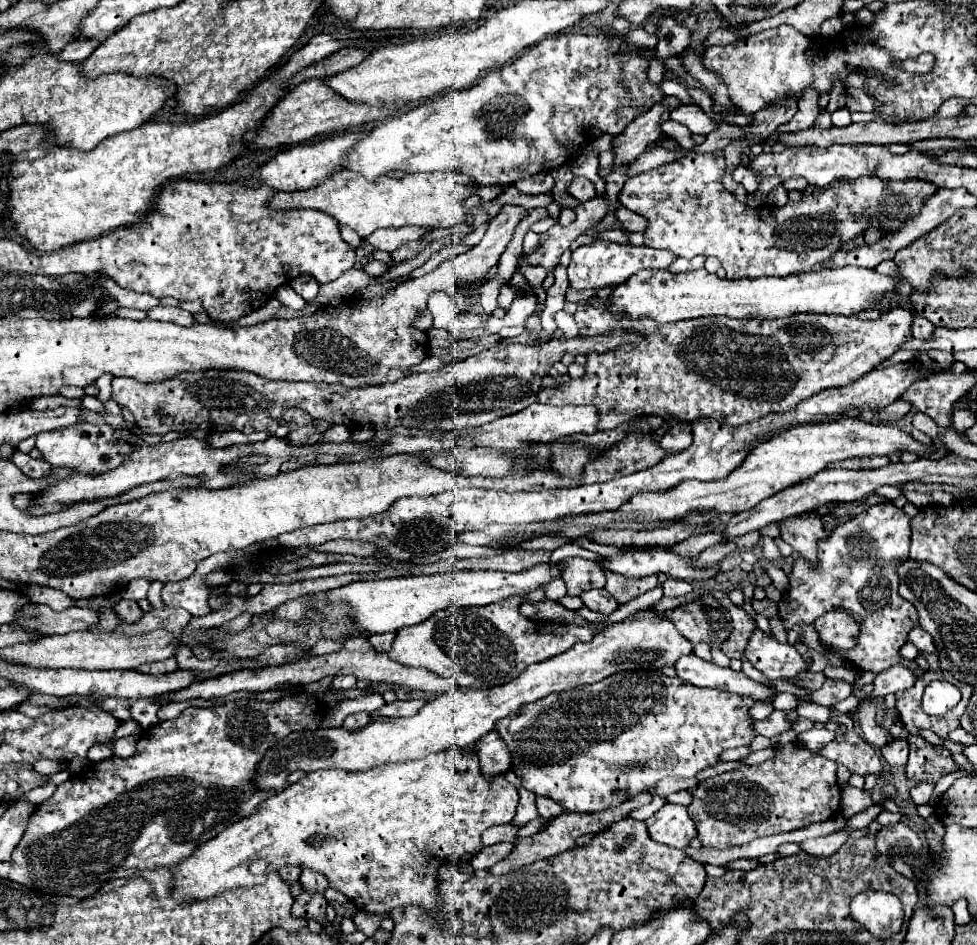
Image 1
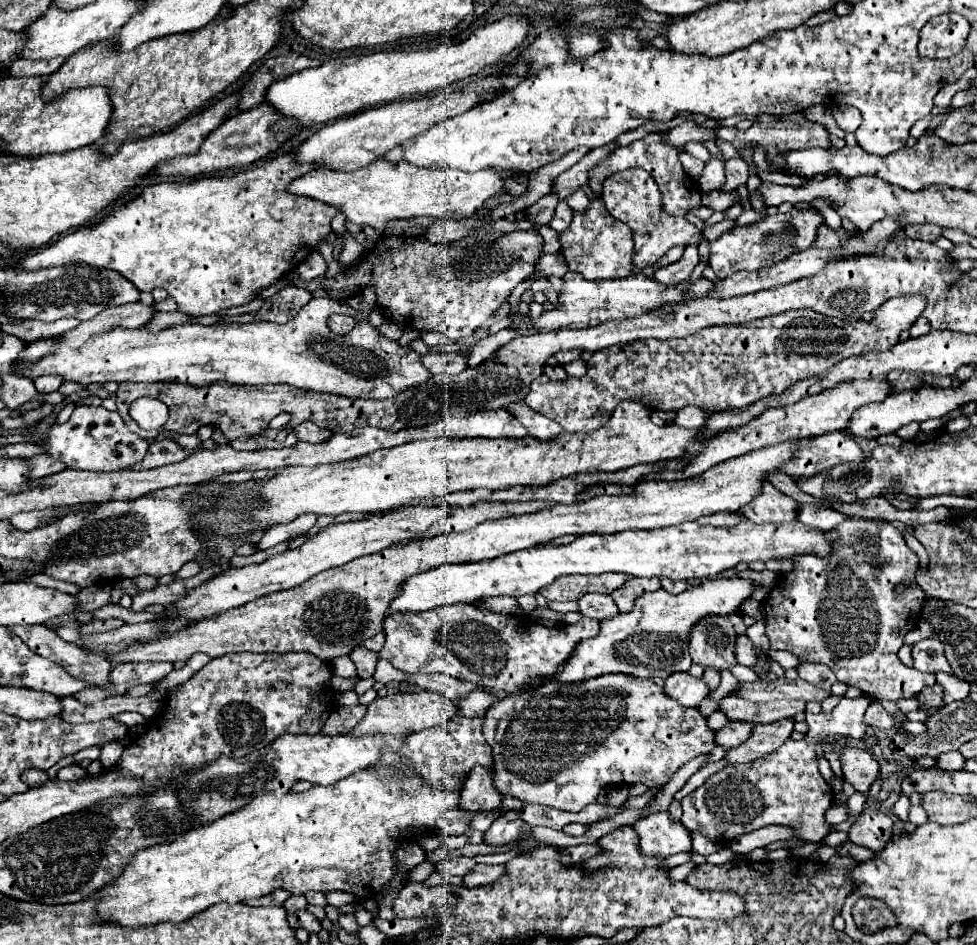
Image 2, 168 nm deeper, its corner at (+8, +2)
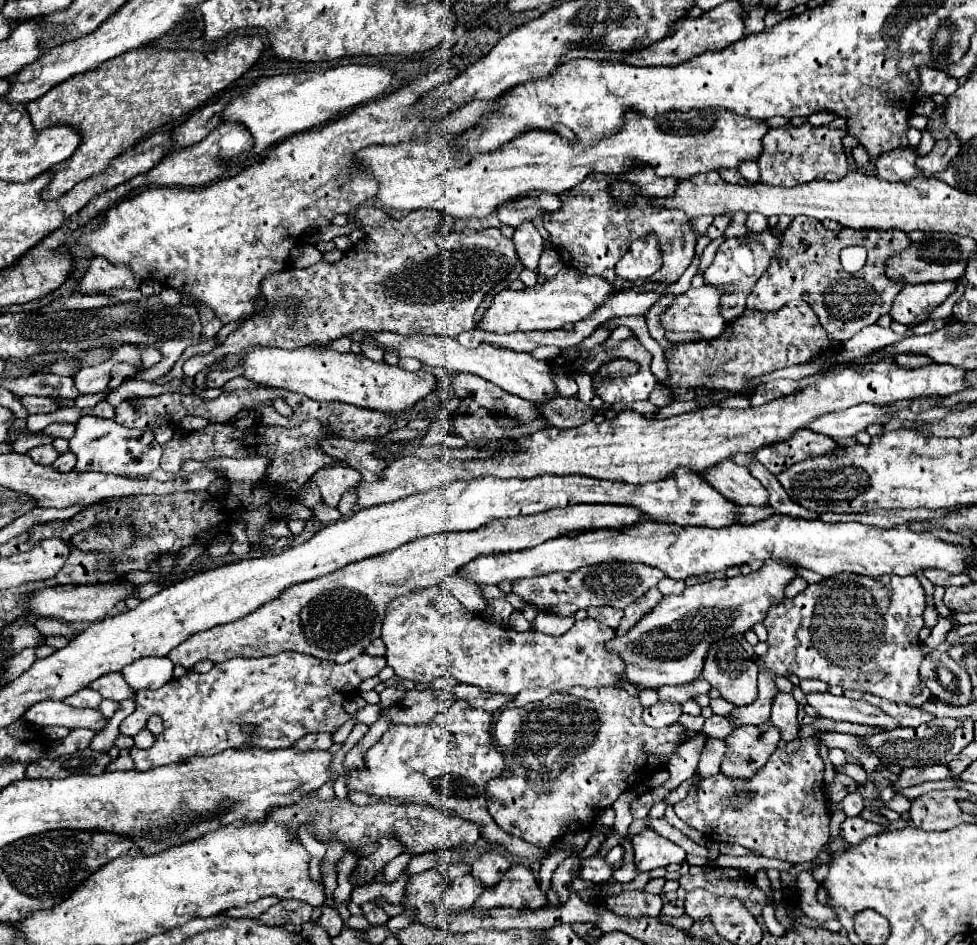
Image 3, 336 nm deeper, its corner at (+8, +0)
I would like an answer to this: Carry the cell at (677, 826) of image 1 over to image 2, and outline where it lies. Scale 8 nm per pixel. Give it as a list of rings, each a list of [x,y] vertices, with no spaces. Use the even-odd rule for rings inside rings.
[[[653,813],[633,825],[639,835],[639,847],[647,857],[669,857],[691,851],[689,831],[681,823],[673,823],[667,813]]]

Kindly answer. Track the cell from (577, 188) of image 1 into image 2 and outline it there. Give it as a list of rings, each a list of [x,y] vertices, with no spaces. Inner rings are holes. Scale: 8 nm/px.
[[[549,193],[545,197],[541,197],[535,205],[531,205],[525,215],[527,215],[527,221],[535,223],[537,227],[539,225],[547,225],[551,219],[553,219],[553,213],[555,213],[555,207],[557,207],[559,199],[555,197],[555,193]]]

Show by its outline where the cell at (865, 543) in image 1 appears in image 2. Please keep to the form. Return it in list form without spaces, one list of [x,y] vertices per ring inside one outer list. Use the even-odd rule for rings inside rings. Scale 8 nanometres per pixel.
[[[851,517],[831,529],[833,551],[825,559],[815,555],[795,557],[795,569],[779,575],[777,585],[763,601],[763,609],[771,649],[791,651],[799,663],[823,663],[837,675],[837,681],[857,687],[873,699],[897,701],[917,697],[925,687],[935,685],[935,677],[905,667],[897,657],[905,635],[919,623],[925,593],[915,581],[915,571],[919,571],[917,555],[905,545],[903,535],[887,535],[889,529],[891,525],[887,521],[867,521],[859,517]],[[899,583],[907,587],[903,593],[893,591]]]

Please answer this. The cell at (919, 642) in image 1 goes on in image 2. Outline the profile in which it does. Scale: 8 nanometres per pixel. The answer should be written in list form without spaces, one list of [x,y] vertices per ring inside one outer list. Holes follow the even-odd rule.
[[[925,639],[925,641],[919,641],[913,645],[913,659],[915,659],[915,669],[919,669],[921,673],[949,673],[953,675],[951,671],[951,665],[947,663],[945,655],[943,655],[943,643],[939,643],[939,639]]]

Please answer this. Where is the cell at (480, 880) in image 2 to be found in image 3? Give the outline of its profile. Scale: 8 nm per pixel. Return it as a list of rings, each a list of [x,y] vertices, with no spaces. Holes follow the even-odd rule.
[[[473,875],[457,877],[443,893],[443,903],[453,911],[465,911],[475,903],[475,899],[479,897],[479,893],[483,893],[483,889],[485,889],[483,883]]]

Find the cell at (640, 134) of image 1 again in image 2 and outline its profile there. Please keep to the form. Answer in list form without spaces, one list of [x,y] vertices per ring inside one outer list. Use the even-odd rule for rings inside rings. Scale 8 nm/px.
[[[609,143],[607,147],[599,147],[599,149],[593,149],[591,153],[587,153],[579,163],[575,163],[571,169],[563,171],[555,181],[553,181],[553,187],[551,191],[555,191],[559,195],[559,199],[571,195],[573,191],[577,191],[579,187],[585,187],[587,185],[587,171],[593,169],[599,161],[603,161],[605,157],[609,157],[613,153],[615,145]]]

